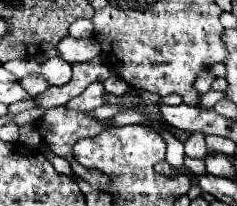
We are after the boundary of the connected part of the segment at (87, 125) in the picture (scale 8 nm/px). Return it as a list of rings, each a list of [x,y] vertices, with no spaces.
[[[65,106],[49,108],[43,118],[35,124],[45,144],[61,158],[73,160],[73,144],[87,136],[97,136],[107,130],[107,126],[99,120],[89,118],[83,112],[67,110]]]

